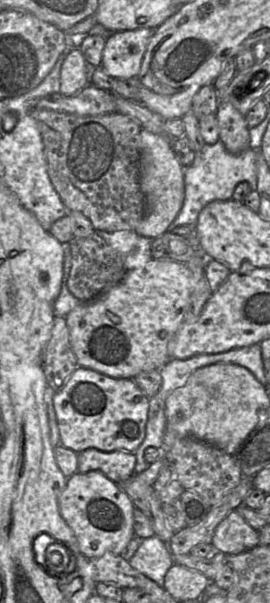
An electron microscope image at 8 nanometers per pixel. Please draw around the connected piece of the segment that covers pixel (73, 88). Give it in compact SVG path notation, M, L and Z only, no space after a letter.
M73 49L67 54L61 67L58 94L74 95L88 84L86 60L80 49Z

